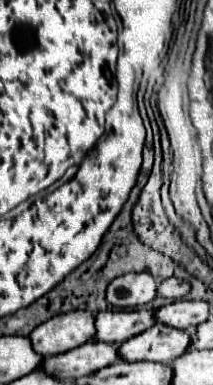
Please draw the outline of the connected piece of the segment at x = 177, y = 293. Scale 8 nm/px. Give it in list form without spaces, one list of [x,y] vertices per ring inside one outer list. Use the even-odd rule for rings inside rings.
[[[171,277],[171,279],[165,279],[163,283],[159,283],[159,297],[163,295],[163,297],[173,297],[173,299],[181,299],[183,295],[187,295],[187,289],[189,289],[189,285],[187,283],[179,283],[179,279],[175,279],[175,277]],[[161,285],[165,285],[165,295],[161,293]]]

